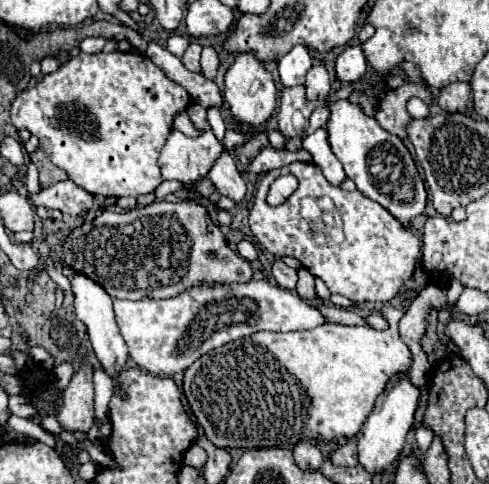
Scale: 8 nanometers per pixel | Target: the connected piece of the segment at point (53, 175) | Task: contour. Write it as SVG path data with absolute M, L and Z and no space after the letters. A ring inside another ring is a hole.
M36 150L36 152L32 152L32 158L30 158L34 164L36 164L36 168L38 168L39 172L39 182L42 188L50 188L52 184L56 184L60 182L60 180L67 180L67 174L58 169L52 162L50 162L49 158L46 158L46 154L44 154L44 150Z

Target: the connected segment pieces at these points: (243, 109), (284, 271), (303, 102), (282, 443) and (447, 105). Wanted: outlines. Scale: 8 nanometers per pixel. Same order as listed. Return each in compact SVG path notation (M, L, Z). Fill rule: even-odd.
M242 52L236 54L234 62L230 64L226 78L224 78L224 98L230 106L230 112L234 116L234 120L250 124L250 126L260 126L264 124L272 112L276 110L276 86L272 80L272 74L264 68L264 64L252 54L252 52Z
M276 258L276 262L272 264L272 276L278 282L278 286L282 286L282 288L286 288L286 290L296 288L296 280L298 280L296 270L288 268L280 258Z
M304 86L284 88L280 96L280 112L278 112L278 130L286 134L290 140L286 150L298 150L302 146L302 132L308 126L310 114L318 108L318 102L310 102L306 98Z
M324 324L324 326L316 326L312 330L302 330L302 332L254 332L246 338L238 338L218 350L212 350L210 354L198 358L186 372L184 372L184 396L190 404L192 414L196 416L196 422L200 426L200 430L206 434L206 438L214 444L220 446L224 450L230 448L268 448L268 446L278 446L278 448L292 448L296 442L300 440L310 440L310 438L336 438L336 436L344 436L344 438L354 438L364 420L368 418L368 414L374 408L374 400L376 396L384 390L386 382L398 374L398 372L406 372L410 368L412 356L410 350L406 348L406 344L400 340L398 328L390 326L388 330L376 332L368 326L342 326L342 324Z
M454 82L446 88L440 90L438 96L440 108L446 112L462 112L468 114L468 104L470 104L470 84L466 82Z

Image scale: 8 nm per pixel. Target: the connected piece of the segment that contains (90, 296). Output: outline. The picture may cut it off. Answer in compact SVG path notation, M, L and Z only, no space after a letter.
M62 268L62 272L72 280L72 290L74 290L74 308L76 308L76 316L86 324L88 328L88 336L94 348L94 354L102 366L102 370L110 376L116 378L122 374L122 370L126 368L128 362L128 346L116 326L114 320L114 310L112 310L112 298L106 294L106 290L102 286L98 286L96 282L92 282L90 278L76 274L72 268Z

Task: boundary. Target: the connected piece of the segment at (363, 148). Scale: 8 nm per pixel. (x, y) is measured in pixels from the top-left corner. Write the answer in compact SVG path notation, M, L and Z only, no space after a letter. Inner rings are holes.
M348 98L336 100L328 104L328 108L330 116L324 128L328 132L330 148L342 162L346 176L356 182L356 188L364 196L382 204L402 224L410 224L410 220L420 216L426 208L426 190L404 142L380 128L380 124L368 116L360 104L350 102Z

